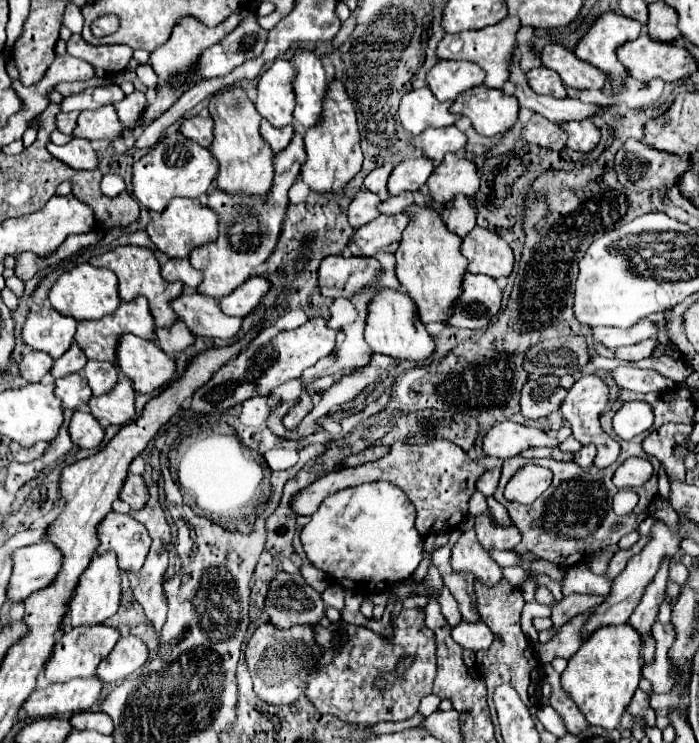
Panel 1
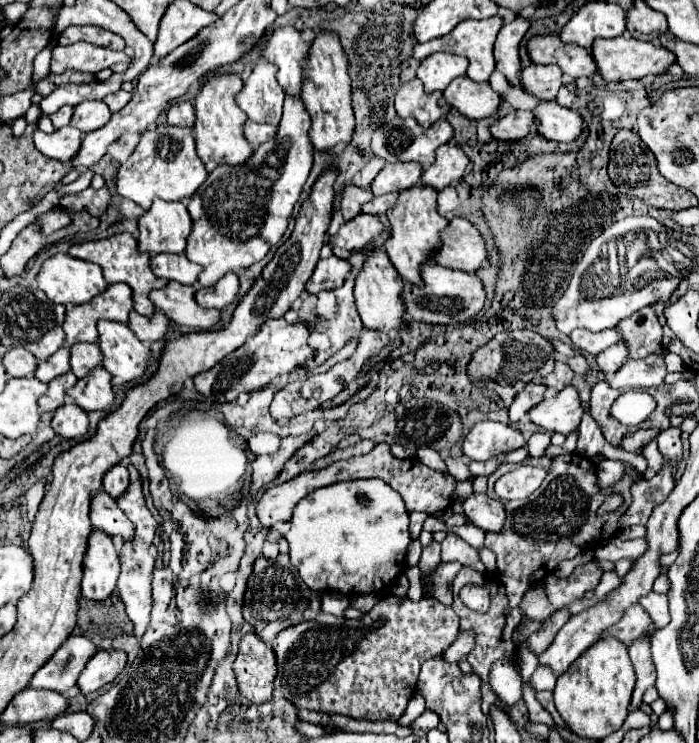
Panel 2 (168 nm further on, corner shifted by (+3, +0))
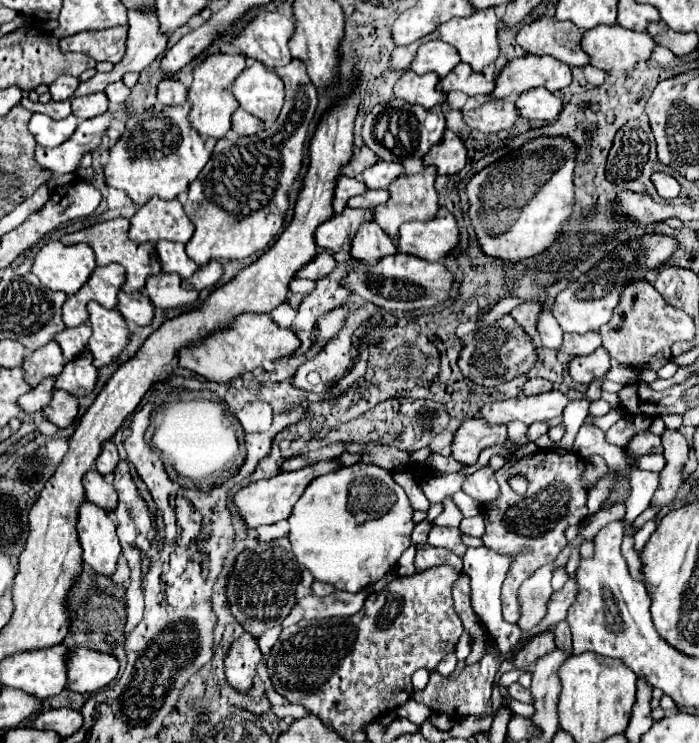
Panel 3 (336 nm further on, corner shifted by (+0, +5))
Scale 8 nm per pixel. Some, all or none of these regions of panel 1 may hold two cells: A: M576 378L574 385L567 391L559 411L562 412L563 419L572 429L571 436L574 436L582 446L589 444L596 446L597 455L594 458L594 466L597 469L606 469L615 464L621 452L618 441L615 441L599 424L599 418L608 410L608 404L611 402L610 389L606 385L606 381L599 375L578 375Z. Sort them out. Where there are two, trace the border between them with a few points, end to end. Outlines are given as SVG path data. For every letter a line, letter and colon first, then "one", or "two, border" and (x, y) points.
A: one

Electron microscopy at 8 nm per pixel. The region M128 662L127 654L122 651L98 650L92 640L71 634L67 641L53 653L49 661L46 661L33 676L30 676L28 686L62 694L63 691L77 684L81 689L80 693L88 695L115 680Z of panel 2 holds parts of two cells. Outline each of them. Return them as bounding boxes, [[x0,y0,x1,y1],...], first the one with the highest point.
[[29,634,98,694],[77,651,128,695]]

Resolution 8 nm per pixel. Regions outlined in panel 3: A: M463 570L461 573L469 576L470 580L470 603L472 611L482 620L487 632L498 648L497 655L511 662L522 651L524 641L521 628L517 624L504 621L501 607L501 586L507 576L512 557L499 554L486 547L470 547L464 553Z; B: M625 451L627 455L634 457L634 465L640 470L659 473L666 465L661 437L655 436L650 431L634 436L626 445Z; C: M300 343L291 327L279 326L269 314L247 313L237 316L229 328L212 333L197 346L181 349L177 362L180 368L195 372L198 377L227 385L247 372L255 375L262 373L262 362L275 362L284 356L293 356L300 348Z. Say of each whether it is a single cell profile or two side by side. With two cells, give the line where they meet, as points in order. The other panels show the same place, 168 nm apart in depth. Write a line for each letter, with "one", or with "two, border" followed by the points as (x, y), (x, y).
A: one
B: two, border (662, 453), (644, 453), (634, 457)
C: one

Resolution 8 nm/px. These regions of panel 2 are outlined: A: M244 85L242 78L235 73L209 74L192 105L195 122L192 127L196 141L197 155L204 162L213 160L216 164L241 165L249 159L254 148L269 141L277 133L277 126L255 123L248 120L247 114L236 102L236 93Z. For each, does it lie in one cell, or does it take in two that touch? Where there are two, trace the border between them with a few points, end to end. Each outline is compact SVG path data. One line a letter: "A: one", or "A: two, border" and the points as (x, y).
A: two, border (247, 119), (241, 125), (241, 131), (244, 139), (253, 148)

